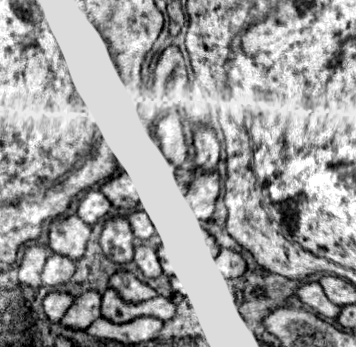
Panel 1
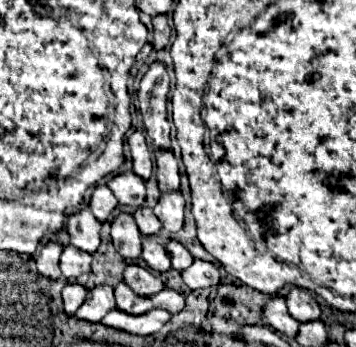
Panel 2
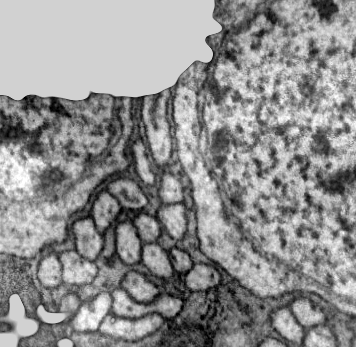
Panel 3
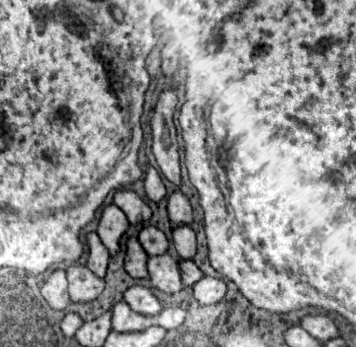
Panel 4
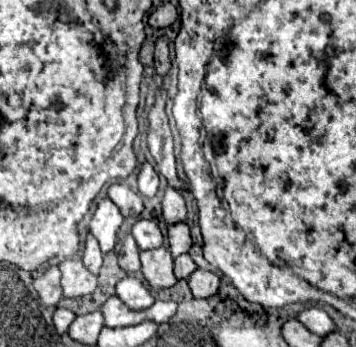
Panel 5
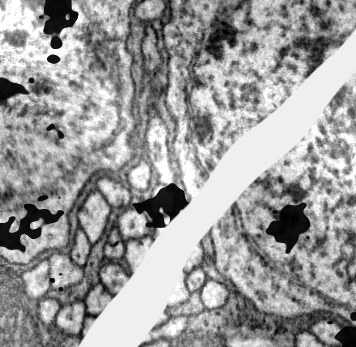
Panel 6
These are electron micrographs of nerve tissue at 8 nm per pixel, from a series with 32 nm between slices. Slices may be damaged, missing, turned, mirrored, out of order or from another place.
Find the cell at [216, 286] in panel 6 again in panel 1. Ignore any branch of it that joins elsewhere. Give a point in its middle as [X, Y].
[228, 265]

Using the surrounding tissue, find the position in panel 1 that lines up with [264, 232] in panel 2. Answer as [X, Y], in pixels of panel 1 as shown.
[287, 226]

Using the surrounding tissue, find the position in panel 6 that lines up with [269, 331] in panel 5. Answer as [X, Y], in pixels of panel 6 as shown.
[278, 340]

